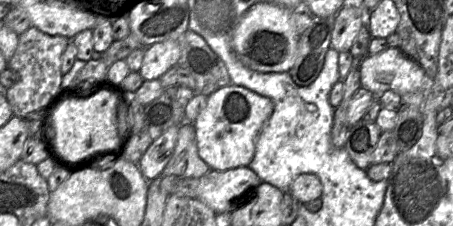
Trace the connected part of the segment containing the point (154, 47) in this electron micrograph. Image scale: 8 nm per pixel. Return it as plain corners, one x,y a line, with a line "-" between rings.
180,39
154,43
144,48
139,73
144,81
159,79
167,70
177,64
180,56

